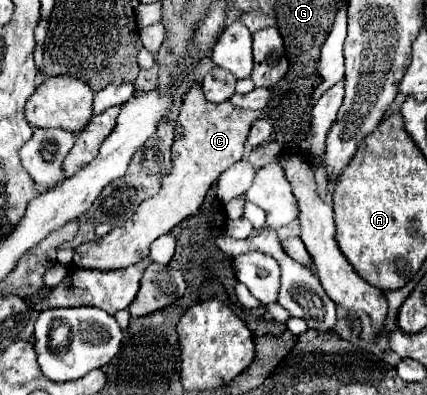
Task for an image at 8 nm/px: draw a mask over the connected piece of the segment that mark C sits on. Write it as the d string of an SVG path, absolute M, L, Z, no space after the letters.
M193 84L193 88L185 94L183 98L183 106L181 106L181 114L177 118L177 138L173 144L173 170L169 176L163 178L163 188L157 196L147 198L137 212L133 214L133 218L129 222L125 222L121 228L113 228L107 236L103 236L101 240L91 240L85 244L79 244L75 248L73 254L73 264L77 268L89 268L89 270L119 270L119 268L129 268L137 262L141 262L143 258L149 256L149 246L153 240L157 240L163 234L169 234L171 228L175 228L179 222L183 222L187 216L195 214L207 194L207 190L211 188L211 184L219 178L221 172L225 172L229 166L233 166L237 160L243 158L243 146L245 140L249 136L249 128L253 126L253 122L257 118L265 118L269 116L267 110L261 112L251 112L251 110L241 110L235 108L229 100L221 102L221 104L213 104L209 100L205 100L201 86Z

